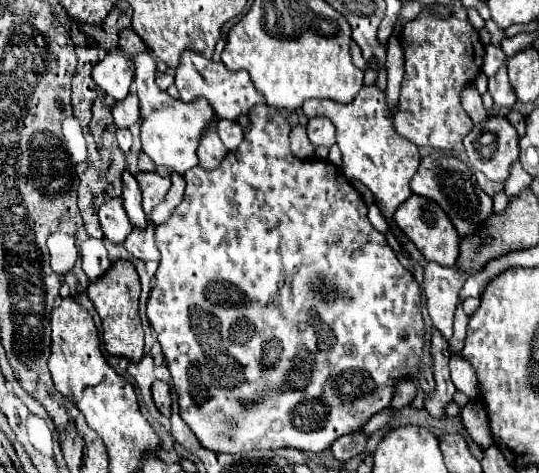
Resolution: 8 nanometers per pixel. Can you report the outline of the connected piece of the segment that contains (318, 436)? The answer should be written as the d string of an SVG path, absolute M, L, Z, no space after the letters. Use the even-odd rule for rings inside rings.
M255 106L249 112L249 118L251 126L245 132L241 146L227 152L217 170L203 170L201 166L195 166L185 174L187 188L183 202L175 208L167 222L155 228L161 262L155 274L155 288L147 300L147 318L157 332L167 368L173 376L173 386L179 396L179 414L203 448L223 454L277 448L297 448L319 454L337 438L359 432L379 410L389 408L397 382L407 380L407 376L411 376L409 370L417 370L425 346L421 292L415 278L397 260L397 254L387 244L387 238L371 226L367 218L367 204L353 184L343 178L343 172L331 162L295 158L289 150L291 126L273 106Z

